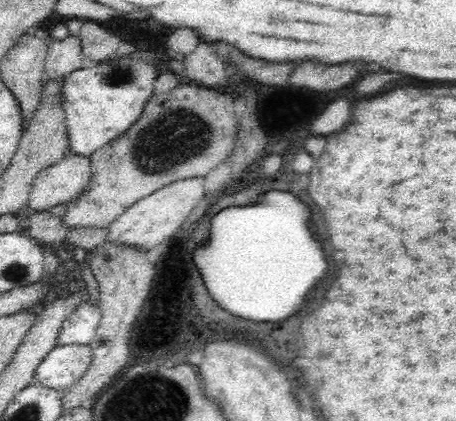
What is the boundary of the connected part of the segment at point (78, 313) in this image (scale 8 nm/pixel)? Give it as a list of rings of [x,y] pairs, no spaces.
[[[90,299],[80,301],[63,322],[56,345],[89,345],[93,341],[101,316],[100,304],[93,304]]]

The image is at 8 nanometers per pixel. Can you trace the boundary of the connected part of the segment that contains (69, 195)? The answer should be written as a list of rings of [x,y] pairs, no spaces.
[[[65,155],[57,163],[40,170],[36,175],[30,189],[27,206],[40,211],[49,211],[56,206],[67,204],[70,199],[75,199],[85,187],[86,181],[90,178],[90,159],[86,156]]]

